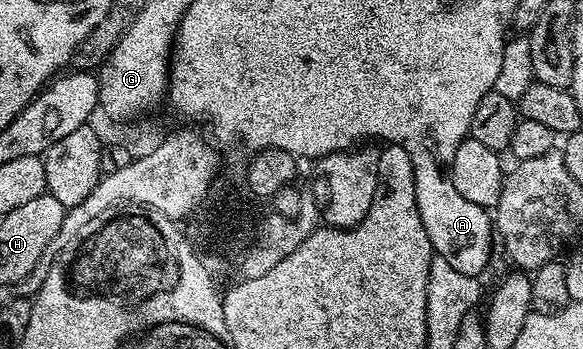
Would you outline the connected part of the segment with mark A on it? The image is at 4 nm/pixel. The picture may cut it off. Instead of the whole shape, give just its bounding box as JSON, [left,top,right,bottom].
[405,144,493,277]

